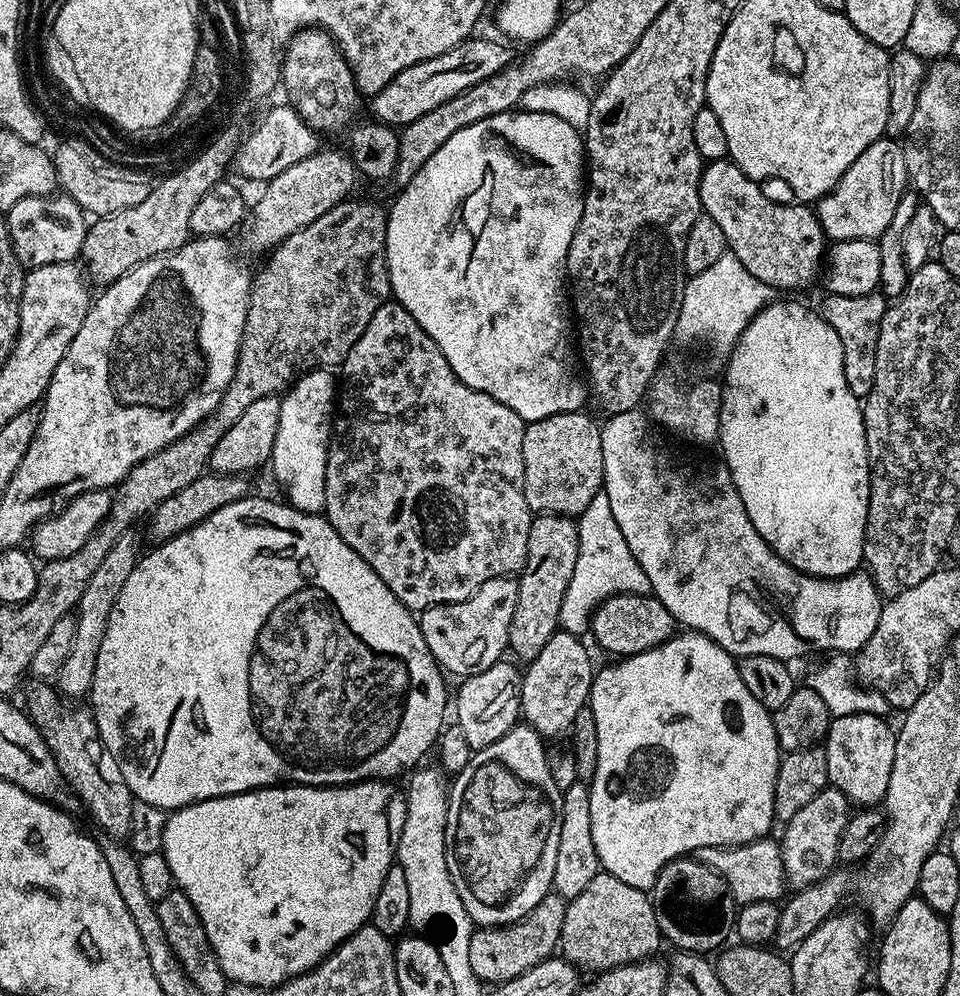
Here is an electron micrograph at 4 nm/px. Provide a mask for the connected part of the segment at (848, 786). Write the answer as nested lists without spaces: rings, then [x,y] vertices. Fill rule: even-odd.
[[[850,716],[835,717],[826,737],[828,779],[831,787],[848,797],[856,806],[876,806],[884,799],[894,766],[895,740],[892,732],[876,732],[872,724],[855,724]]]

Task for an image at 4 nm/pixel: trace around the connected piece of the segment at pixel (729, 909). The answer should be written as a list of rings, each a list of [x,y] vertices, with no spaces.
[[[695,858],[670,861],[650,889],[650,899],[661,937],[667,943],[669,940],[676,944],[672,946],[677,949],[693,954],[715,953],[729,943],[728,935],[733,935],[738,905],[728,890],[728,884],[713,868],[700,864]]]

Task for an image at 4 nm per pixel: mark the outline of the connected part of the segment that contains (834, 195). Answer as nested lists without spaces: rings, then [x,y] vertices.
[[[888,139],[873,142],[846,170],[835,189],[819,201],[818,215],[829,239],[876,240],[890,226],[910,181],[903,147]]]

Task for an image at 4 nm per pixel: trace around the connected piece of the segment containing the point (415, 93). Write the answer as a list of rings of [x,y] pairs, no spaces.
[[[469,38],[451,52],[402,70],[402,74],[395,76],[377,96],[371,97],[370,104],[376,111],[375,119],[388,126],[412,123],[436,106],[450,102],[452,96],[460,95],[478,83],[491,81],[513,63],[514,58],[502,45],[492,40],[476,39]]]

